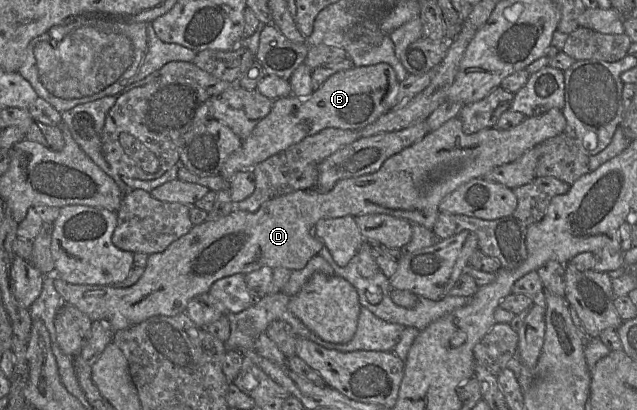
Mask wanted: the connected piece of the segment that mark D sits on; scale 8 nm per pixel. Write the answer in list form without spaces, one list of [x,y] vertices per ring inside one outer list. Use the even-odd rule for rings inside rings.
[[[557,108],[541,115],[526,117],[511,129],[492,127],[469,135],[463,133],[459,117],[453,117],[438,129],[428,132],[420,141],[386,159],[379,170],[372,174],[339,180],[327,192],[316,188],[297,190],[268,200],[255,212],[234,209],[217,220],[206,220],[193,225],[187,234],[175,240],[163,252],[150,254],[143,275],[130,287],[70,284],[59,277],[54,279],[54,287],[63,300],[63,306],[75,306],[93,322],[108,321],[114,332],[128,329],[152,316],[176,316],[185,312],[192,298],[209,292],[215,281],[226,276],[248,274],[263,266],[272,269],[283,267],[291,271],[303,269],[324,247],[315,233],[315,225],[321,218],[383,213],[404,218],[410,223],[432,230],[439,214],[439,204],[448,194],[472,179],[483,178],[496,167],[516,161],[535,145],[564,133],[565,127],[566,119],[562,110]]]

